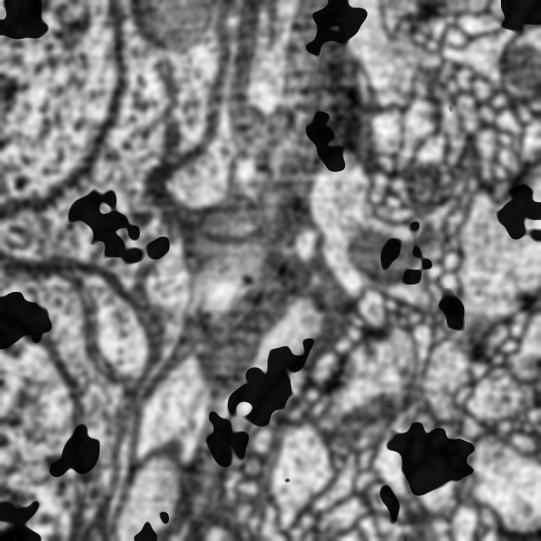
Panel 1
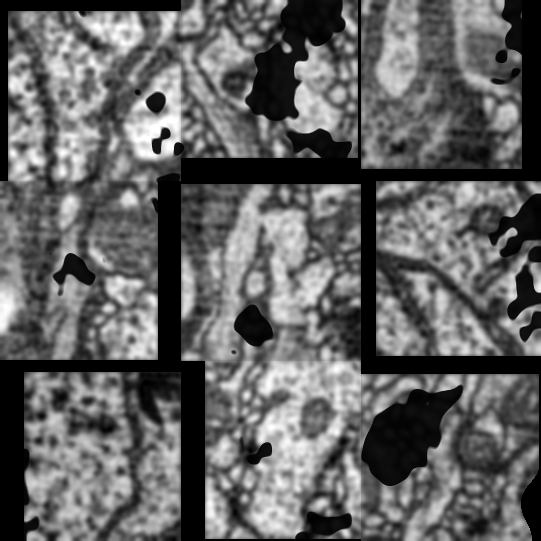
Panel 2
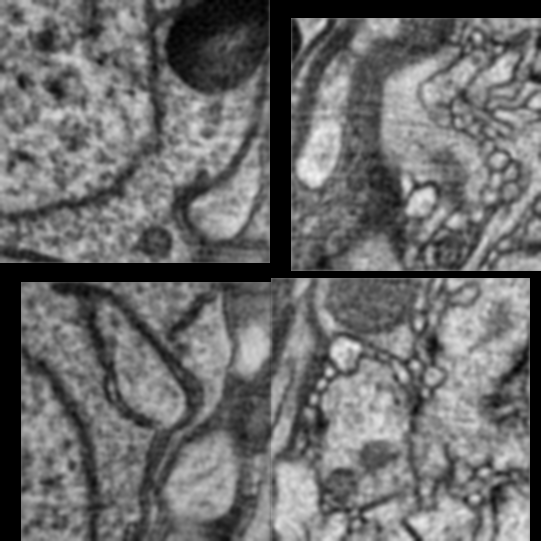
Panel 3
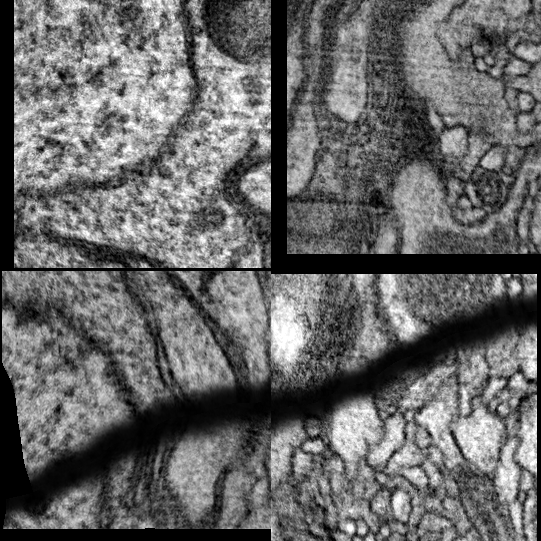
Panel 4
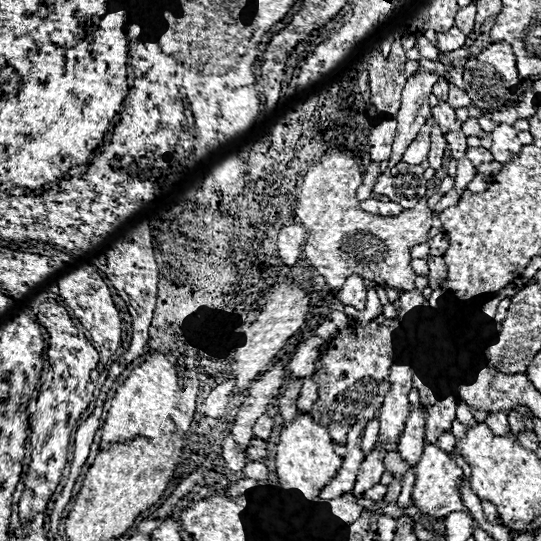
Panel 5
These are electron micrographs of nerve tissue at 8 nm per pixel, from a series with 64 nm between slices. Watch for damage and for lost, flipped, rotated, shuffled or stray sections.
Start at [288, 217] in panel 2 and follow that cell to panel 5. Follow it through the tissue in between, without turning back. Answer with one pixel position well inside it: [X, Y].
[305, 459]

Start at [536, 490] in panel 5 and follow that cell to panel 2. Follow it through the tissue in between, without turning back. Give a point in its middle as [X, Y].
[302, 69]

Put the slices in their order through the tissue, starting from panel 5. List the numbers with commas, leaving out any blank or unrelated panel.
5, 1, 4, 3, 2

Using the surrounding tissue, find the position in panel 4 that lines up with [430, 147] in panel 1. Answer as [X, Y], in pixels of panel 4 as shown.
[493, 155]

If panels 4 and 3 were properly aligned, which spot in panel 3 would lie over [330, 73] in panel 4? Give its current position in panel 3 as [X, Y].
[307, 135]

